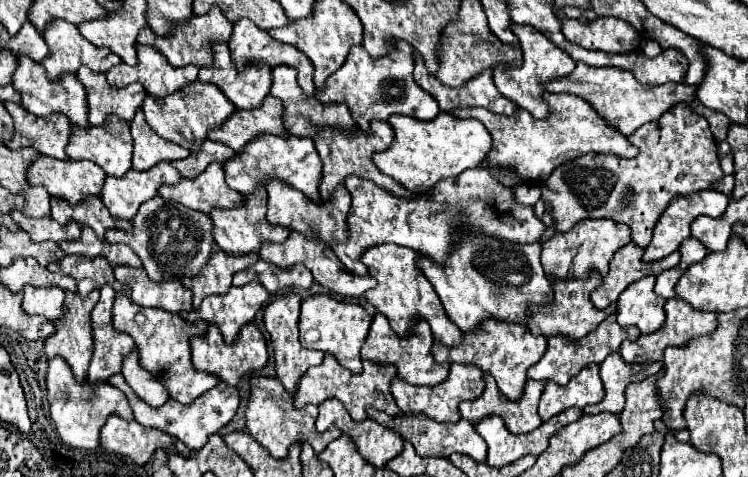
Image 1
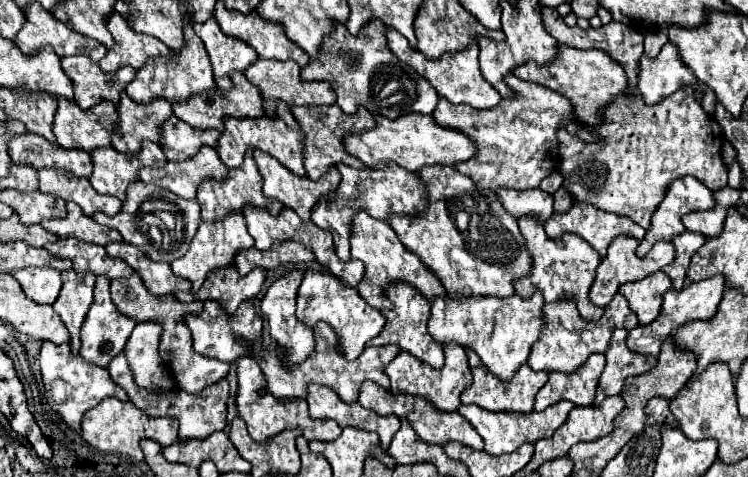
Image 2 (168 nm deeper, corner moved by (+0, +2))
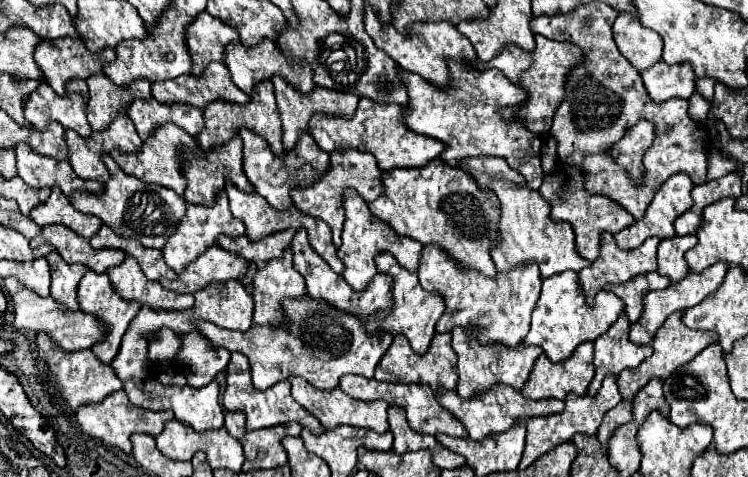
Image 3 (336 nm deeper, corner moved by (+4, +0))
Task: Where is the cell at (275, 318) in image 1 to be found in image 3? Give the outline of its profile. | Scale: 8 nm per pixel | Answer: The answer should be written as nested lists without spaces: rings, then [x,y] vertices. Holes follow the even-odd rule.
[[[286,249],[282,259],[268,261],[254,277],[254,323],[270,327],[286,327],[286,315],[282,309],[282,299],[300,299],[306,295],[304,277],[292,267],[292,251]]]

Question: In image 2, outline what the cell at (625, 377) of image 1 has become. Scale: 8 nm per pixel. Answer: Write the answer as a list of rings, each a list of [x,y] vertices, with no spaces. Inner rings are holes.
[[[616,329],[612,339],[610,339],[610,345],[604,353],[606,367],[600,375],[594,405],[600,405],[608,395],[618,395],[624,387],[626,377],[642,375],[656,365],[656,357],[630,351],[626,347],[626,335],[628,335],[626,329]]]

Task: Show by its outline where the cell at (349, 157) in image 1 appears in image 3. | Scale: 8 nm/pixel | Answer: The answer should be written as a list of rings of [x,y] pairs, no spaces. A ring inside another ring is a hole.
[[[274,77],[274,93],[276,93],[276,103],[278,103],[278,111],[280,111],[280,119],[282,119],[282,143],[286,151],[294,151],[296,143],[300,139],[302,133],[310,133],[310,119],[316,113],[326,113],[332,117],[352,117],[354,109],[358,107],[358,97],[354,97],[352,93],[340,93],[340,91],[330,91],[330,89],[322,89],[316,87],[310,95],[302,95],[296,89],[292,89],[292,85],[286,85],[286,81],[282,81],[280,77]]]

